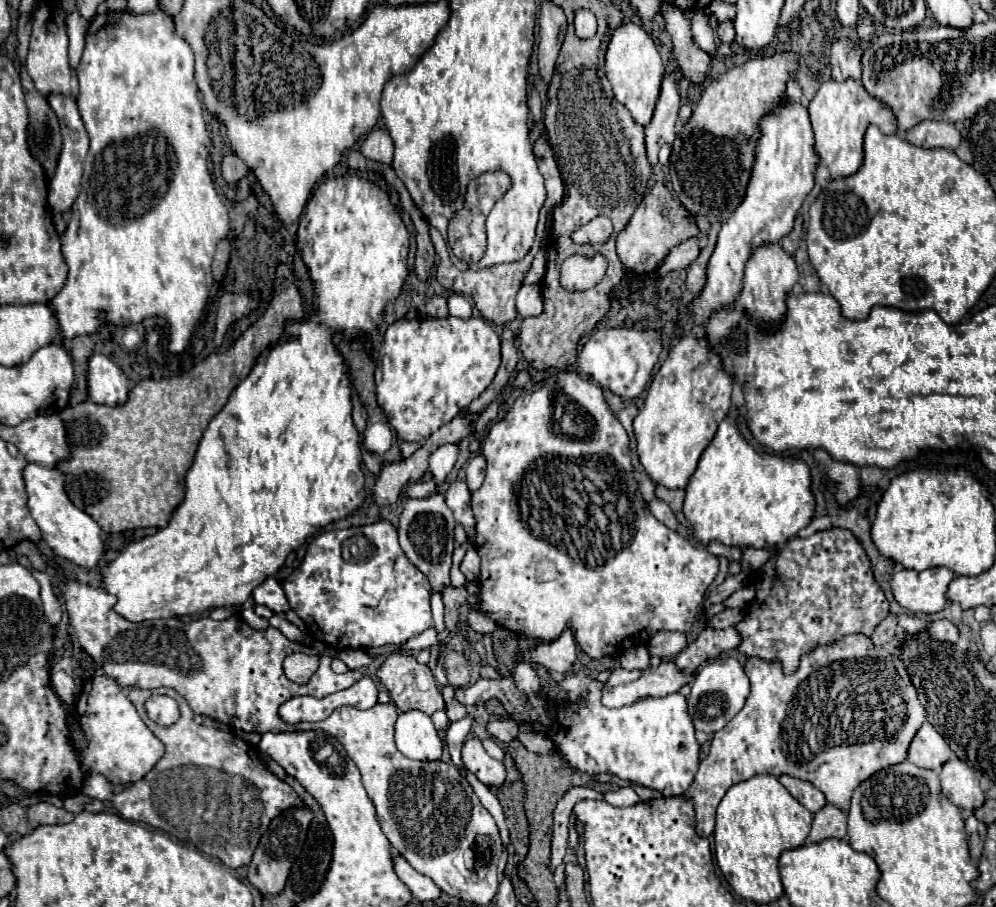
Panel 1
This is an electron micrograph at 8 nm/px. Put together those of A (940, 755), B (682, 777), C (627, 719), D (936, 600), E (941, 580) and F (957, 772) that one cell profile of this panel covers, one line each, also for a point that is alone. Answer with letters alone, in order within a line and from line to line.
A
B C
D E
F

